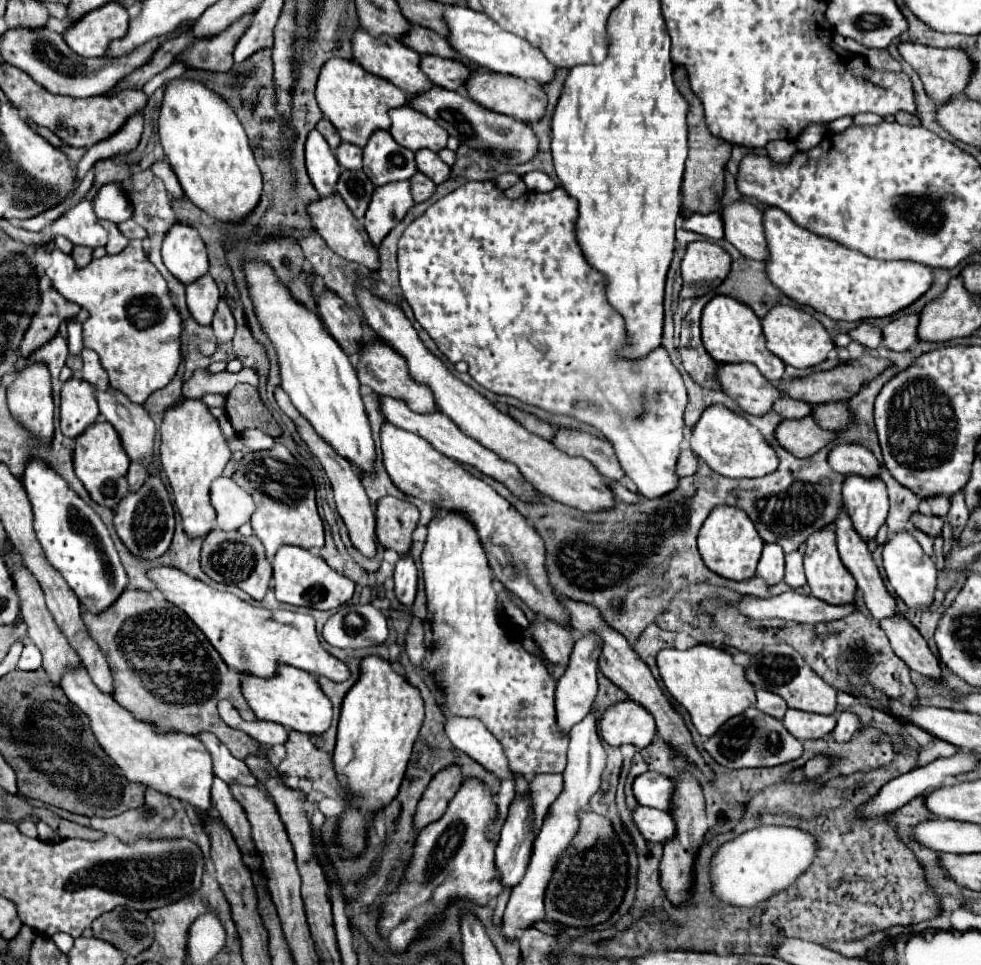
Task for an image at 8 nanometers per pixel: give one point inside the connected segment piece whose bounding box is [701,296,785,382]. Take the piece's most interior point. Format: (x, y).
(732, 334)

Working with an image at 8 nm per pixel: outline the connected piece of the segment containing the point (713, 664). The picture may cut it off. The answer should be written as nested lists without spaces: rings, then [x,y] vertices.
[[[697,644],[689,650],[667,648],[657,654],[657,668],[669,694],[685,706],[693,726],[703,738],[709,738],[719,726],[755,704],[755,688],[745,682],[743,668],[737,666],[729,652],[707,644]]]

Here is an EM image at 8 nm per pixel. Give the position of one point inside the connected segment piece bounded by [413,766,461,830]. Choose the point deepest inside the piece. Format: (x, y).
(432, 806)

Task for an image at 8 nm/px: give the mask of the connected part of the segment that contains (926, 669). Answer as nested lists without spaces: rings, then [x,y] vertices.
[[[903,616],[897,618],[897,622],[881,622],[881,628],[885,630],[893,652],[909,666],[909,670],[915,670],[933,680],[941,680],[941,666],[937,656]]]

